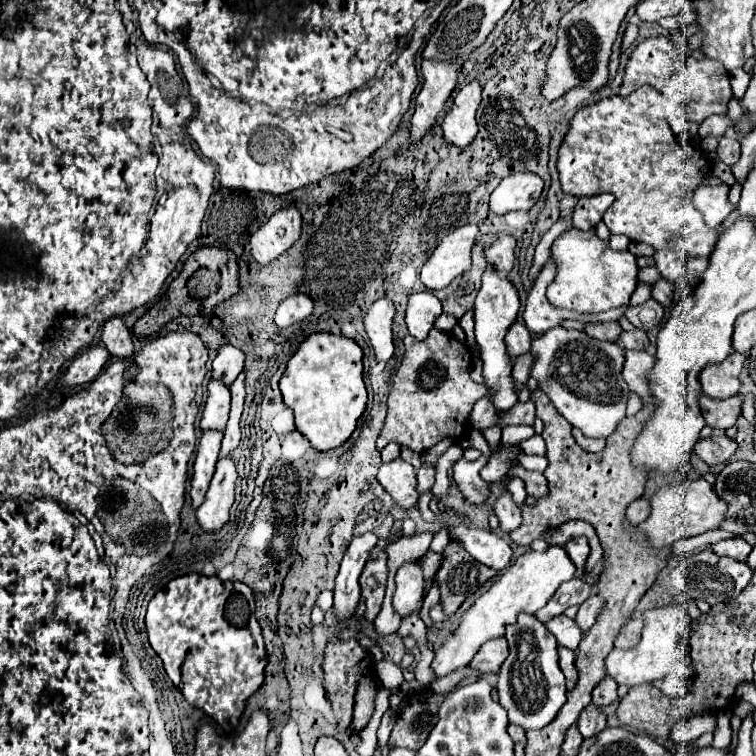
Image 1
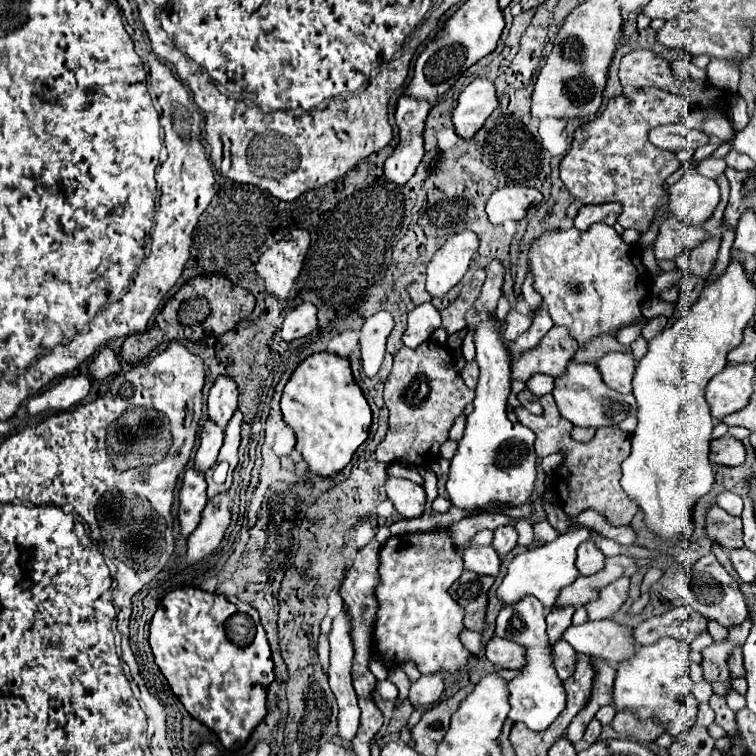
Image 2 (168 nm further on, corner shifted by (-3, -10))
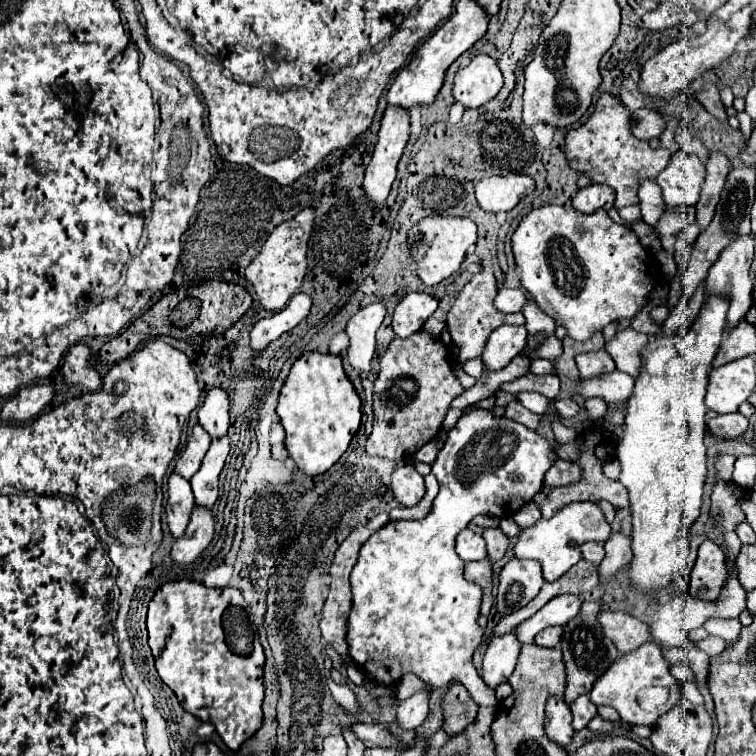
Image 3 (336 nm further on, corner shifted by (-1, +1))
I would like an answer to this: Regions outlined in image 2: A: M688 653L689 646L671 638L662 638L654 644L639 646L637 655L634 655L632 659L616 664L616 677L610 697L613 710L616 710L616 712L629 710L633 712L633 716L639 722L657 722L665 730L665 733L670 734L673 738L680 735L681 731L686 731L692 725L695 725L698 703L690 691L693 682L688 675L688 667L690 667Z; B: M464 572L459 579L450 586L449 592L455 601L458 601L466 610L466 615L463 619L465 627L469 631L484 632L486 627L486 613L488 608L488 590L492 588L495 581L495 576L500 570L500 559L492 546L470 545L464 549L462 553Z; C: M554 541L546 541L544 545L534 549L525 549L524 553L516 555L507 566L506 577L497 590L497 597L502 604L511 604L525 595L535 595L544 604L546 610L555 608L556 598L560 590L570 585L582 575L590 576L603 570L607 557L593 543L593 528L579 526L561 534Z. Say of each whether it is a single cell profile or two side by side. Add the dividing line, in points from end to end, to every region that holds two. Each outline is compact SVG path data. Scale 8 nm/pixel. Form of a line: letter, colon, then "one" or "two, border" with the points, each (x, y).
A: one
B: two, border (464, 570), (487, 574), (493, 577)
C: two, border (592, 542), (585, 541), (576, 550), (574, 564), (580, 574)

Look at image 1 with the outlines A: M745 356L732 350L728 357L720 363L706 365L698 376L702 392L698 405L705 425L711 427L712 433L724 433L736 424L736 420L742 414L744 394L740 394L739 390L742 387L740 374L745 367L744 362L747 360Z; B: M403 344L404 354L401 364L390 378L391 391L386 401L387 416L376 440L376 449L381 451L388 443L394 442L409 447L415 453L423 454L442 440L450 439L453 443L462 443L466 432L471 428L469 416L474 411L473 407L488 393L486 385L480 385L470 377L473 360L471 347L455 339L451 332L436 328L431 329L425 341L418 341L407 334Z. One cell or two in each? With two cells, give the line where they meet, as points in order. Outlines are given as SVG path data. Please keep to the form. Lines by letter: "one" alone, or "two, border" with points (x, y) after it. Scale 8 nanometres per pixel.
A: two, border (702, 394), (719, 399), (739, 394)
B: one

